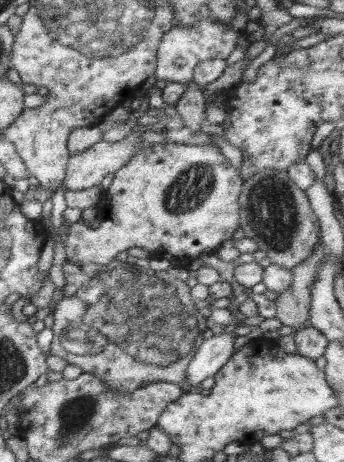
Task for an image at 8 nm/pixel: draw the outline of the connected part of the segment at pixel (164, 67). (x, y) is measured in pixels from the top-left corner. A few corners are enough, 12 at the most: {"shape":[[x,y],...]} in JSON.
{"shape":[[199,20],[158,46],[157,80],[187,84],[203,61],[229,58],[243,31]]}

